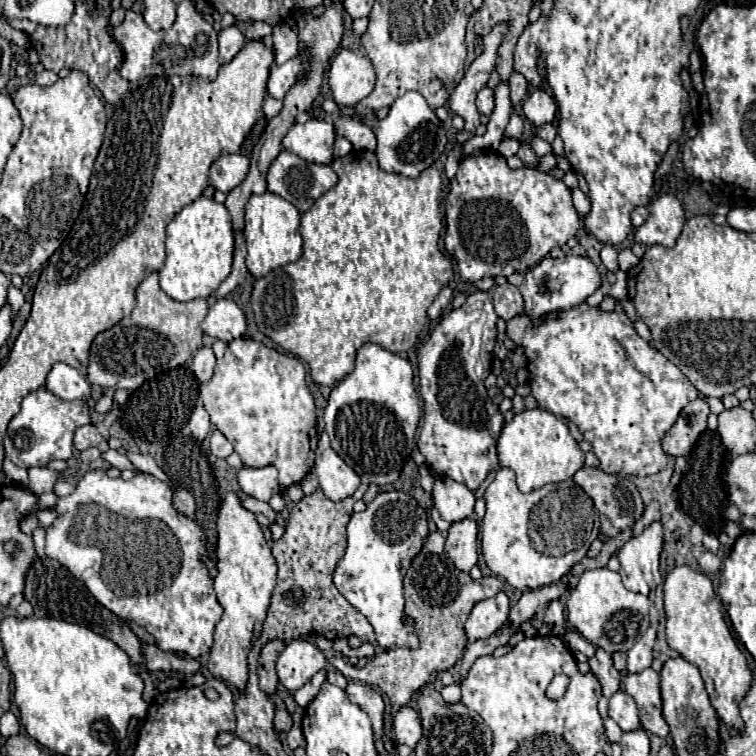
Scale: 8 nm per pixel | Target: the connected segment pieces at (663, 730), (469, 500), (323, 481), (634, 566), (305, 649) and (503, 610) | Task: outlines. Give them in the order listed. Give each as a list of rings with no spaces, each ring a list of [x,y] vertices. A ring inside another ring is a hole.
[[[651,667],[643,669],[641,673],[627,673],[623,677],[623,689],[635,699],[639,707],[641,727],[665,739],[669,735],[669,727],[661,717],[659,673],[653,671]]]
[[[437,479],[433,487],[433,503],[445,521],[457,523],[473,515],[475,493],[453,479]]]
[[[325,431],[321,433],[315,455],[317,455],[317,459],[315,459],[313,471],[319,479],[319,485],[325,491],[325,495],[331,501],[341,501],[345,497],[351,497],[357,491],[361,479],[357,477],[357,473],[353,473],[353,469],[349,469],[349,465],[345,465],[345,461],[341,461],[341,457],[337,453],[333,453]]]
[[[653,521],[643,529],[641,535],[631,537],[619,551],[619,573],[623,575],[623,585],[629,591],[647,595],[655,585],[661,583],[659,557],[663,551],[663,525]]]
[[[291,641],[277,659],[277,675],[285,689],[293,695],[315,673],[327,667],[323,651],[311,641]]]
[[[505,591],[473,605],[465,621],[465,635],[469,643],[493,635],[507,621],[507,615],[509,615],[509,597],[505,595]]]

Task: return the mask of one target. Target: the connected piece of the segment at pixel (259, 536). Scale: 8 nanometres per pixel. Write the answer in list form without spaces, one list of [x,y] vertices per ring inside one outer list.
[[[229,493],[219,509],[217,533],[215,595],[225,613],[215,625],[215,643],[211,647],[207,669],[213,677],[225,681],[237,691],[243,691],[249,679],[247,655],[249,649],[253,649],[253,641],[257,641],[261,635],[269,601],[277,585],[277,565],[271,555],[271,547],[265,541],[259,523],[255,521],[255,515],[241,507],[241,501],[235,493]]]

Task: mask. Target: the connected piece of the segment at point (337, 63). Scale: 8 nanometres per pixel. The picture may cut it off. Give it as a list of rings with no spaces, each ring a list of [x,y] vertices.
[[[341,49],[329,69],[329,87],[337,105],[353,107],[375,87],[375,71],[365,55]]]

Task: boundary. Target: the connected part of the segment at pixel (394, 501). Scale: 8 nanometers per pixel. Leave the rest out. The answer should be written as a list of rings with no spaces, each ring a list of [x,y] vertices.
[[[403,491],[379,493],[365,511],[353,513],[347,525],[347,549],[333,573],[339,593],[373,625],[381,649],[417,647],[413,621],[403,613],[403,575],[427,537],[427,515]]]

